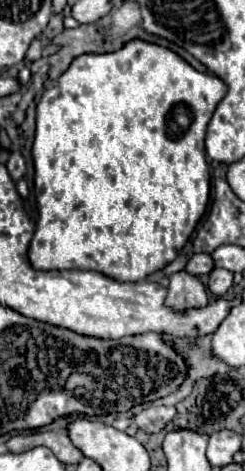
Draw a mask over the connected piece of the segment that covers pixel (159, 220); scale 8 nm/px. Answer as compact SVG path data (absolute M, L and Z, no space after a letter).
M129 40L123 48L105 54L81 54L57 78L53 88L47 88L36 108L35 142L31 154L35 162L35 196L39 208L39 222L29 246L29 262L37 270L95 270L119 282L135 282L157 270L163 270L175 260L177 252L189 240L209 200L209 166L205 160L205 130L225 96L227 86L213 74L197 72L179 54L145 40Z

